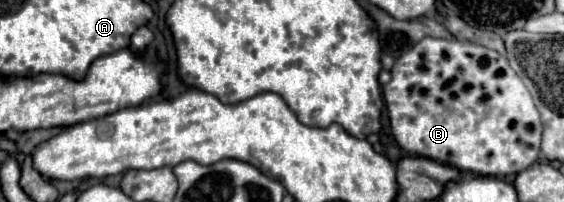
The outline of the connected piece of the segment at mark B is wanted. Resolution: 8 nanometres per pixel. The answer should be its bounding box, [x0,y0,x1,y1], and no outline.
[382,37,542,177]

